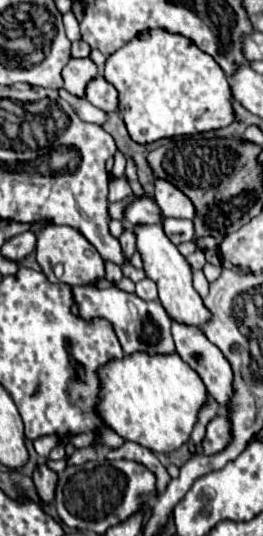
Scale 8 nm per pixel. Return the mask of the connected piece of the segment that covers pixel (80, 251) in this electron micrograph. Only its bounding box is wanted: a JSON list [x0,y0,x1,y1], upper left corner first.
[37,223,105,285]

